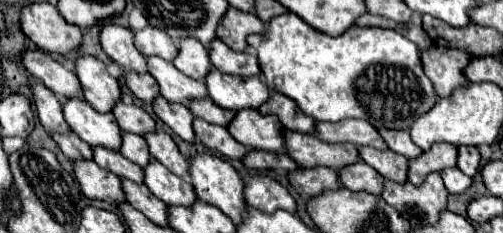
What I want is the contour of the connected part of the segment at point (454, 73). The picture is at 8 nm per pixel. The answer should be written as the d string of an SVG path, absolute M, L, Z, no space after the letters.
M429 47L421 51L421 63L425 75L433 81L433 87L439 97L449 97L455 87L467 85L469 81L463 75L467 61L471 57L459 49L435 49Z

